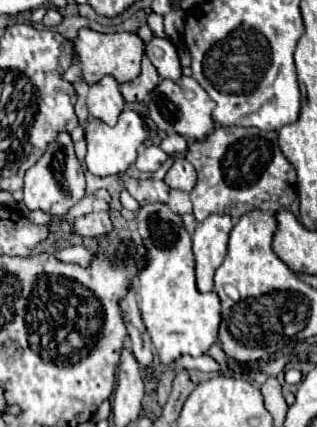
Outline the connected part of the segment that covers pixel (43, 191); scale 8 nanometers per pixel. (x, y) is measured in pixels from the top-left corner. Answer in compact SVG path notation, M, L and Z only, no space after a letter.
M67 132L51 142L41 160L27 170L23 194L23 204L27 206L27 210L43 210L47 214L63 214L85 196L85 174L75 158L73 142Z

